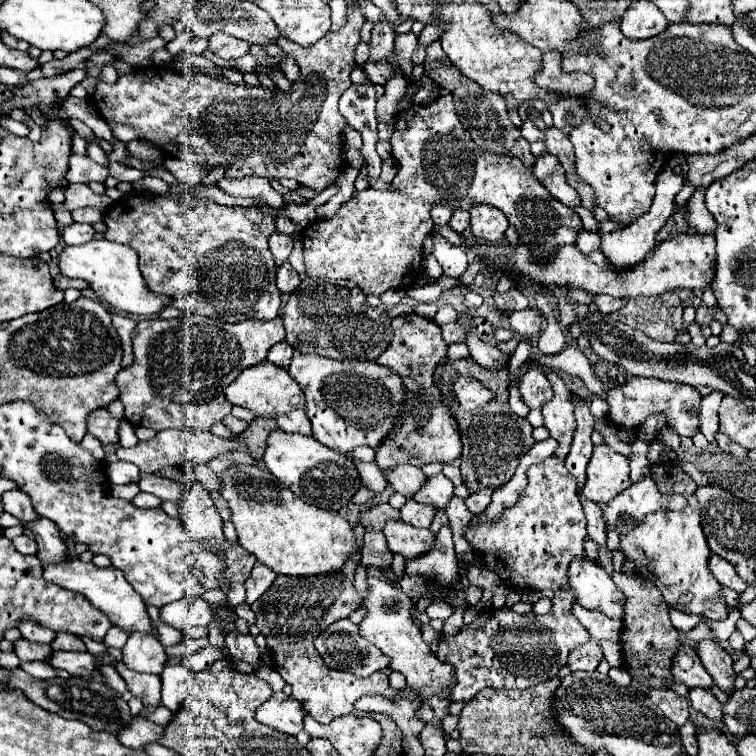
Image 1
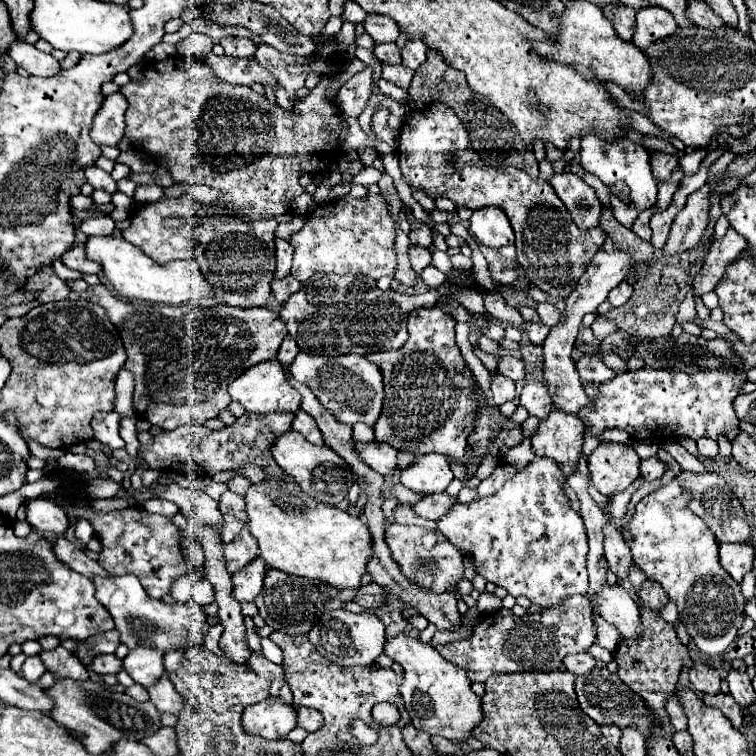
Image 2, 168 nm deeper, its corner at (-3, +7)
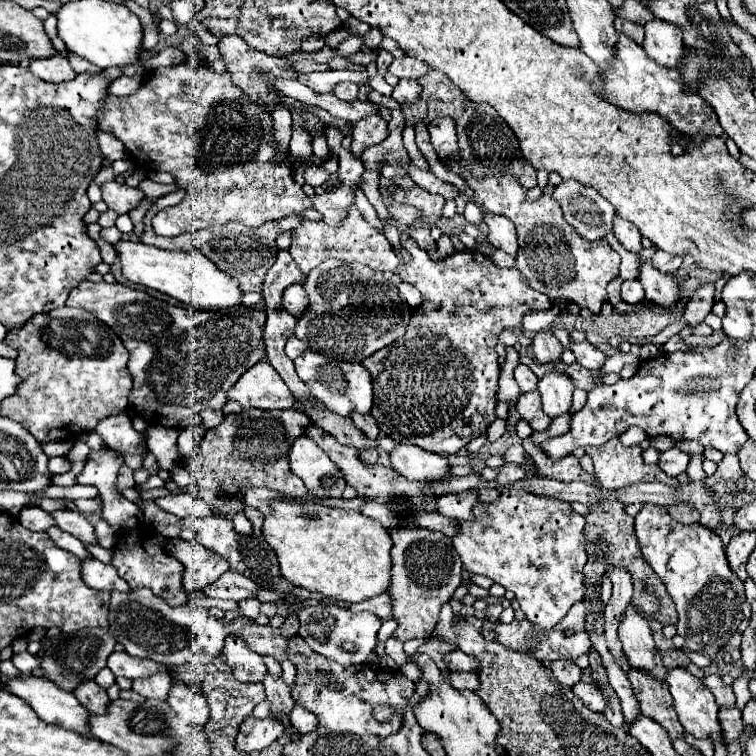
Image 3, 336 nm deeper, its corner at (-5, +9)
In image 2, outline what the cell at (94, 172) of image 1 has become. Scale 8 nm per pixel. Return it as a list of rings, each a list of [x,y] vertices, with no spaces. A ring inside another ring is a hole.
[[[92,166],[92,168],[86,168],[86,180],[94,186],[94,188],[102,188],[110,194],[116,192],[116,182],[112,180],[112,176],[104,170],[100,170],[98,166]]]

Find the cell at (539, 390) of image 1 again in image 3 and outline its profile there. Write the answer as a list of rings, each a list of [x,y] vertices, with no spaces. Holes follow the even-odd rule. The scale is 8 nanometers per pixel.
[[[538,392],[522,394],[516,400],[516,410],[522,416],[522,420],[526,420],[530,424],[530,428],[536,432],[544,432],[550,424],[550,418],[546,414],[542,414],[541,396]]]

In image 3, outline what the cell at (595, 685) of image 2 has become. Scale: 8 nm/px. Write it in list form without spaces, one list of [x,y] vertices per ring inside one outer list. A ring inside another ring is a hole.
[[[578,682],[572,688],[574,696],[582,698],[584,706],[594,710],[594,712],[602,712],[606,708],[606,698],[602,698],[602,694],[598,694],[598,688],[592,682]]]

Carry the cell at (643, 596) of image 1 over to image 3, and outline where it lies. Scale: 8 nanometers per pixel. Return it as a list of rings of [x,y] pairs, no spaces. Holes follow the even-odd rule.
[[[630,670],[628,680],[630,680],[634,696],[640,704],[640,712],[646,714],[648,718],[656,720],[658,724],[662,724],[668,730],[668,736],[672,740],[682,738],[686,734],[686,730],[676,716],[676,710],[672,706],[672,698],[670,698],[666,684],[660,686],[658,682],[654,682],[654,678],[648,678],[648,674],[642,674],[642,670]]]

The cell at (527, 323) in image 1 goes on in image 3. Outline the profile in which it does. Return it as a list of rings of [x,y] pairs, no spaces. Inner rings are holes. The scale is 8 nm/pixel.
[[[542,330],[542,332],[534,334],[532,340],[534,340],[534,344],[532,344],[534,358],[540,364],[548,364],[548,362],[558,362],[560,360],[564,348],[562,348],[558,338],[550,330]]]

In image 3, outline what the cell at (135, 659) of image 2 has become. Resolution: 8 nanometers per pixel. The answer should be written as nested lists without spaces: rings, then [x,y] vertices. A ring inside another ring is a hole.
[[[154,674],[154,678],[144,678],[144,680],[134,680],[132,690],[138,692],[144,698],[156,698],[156,700],[166,700],[168,692],[172,688],[170,678],[166,674]]]

